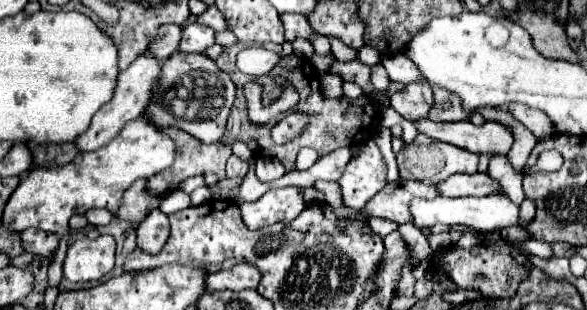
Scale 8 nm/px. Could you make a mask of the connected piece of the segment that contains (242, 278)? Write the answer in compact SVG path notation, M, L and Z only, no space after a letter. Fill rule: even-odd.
M234 266L232 270L209 274L206 279L206 292L216 290L256 289L262 275L254 266Z

